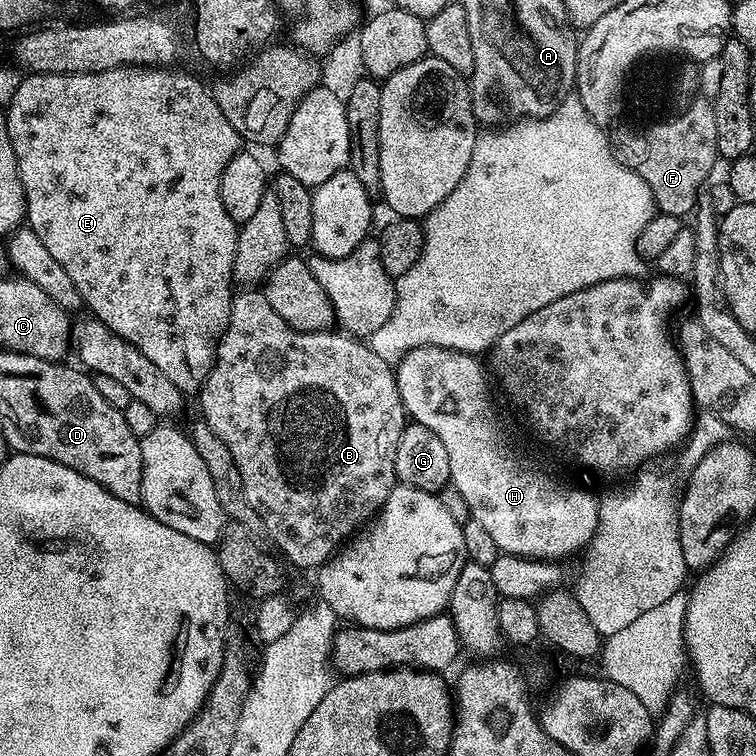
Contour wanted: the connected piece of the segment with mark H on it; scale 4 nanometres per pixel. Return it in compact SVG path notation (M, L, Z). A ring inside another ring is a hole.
M422 346L410 350L400 359L399 364L395 365L396 385L398 386L398 394L402 400L402 406L405 413L415 423L426 426L430 430L434 430L434 434L438 434L438 439L442 442L442 446L446 446L446 454L450 454L450 470L452 471L451 487L458 490L458 494L462 494L462 498L466 498L466 506L468 507L469 517L477 520L483 528L490 533L490 538L494 538L494 542L500 548L501 553L509 556L526 556L529 560L551 560L553 562L563 561L563 556L571 554L575 548L583 549L591 542L591 538L598 526L598 510L599 502L597 493L587 492L584 488L575 488L572 484L563 484L560 480L555 480L552 476L547 476L544 472L539 472L536 468L527 468L522 461L516 457L516 452L512 449L510 441L504 437L504 432L500 429L500 424L496 421L496 412L492 409L492 396L488 393L489 373L479 364L477 357L471 352L459 352L458 350L450 350L442 346Z

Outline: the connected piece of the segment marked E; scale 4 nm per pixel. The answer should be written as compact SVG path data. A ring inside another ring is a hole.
M133 66L133 67L131 67L131 68L115 68L115 69L114 69L114 70L102 70L102 71L101 71L101 72L99 72L99 73L98 73L98 74L50 74L50 73L49 73L49 72L38 72L38 73L35 73L35 74L28 74L28 75L25 75L25 76L24 76L24 77L23 77L23 79L21 79L21 82L20 82L20 85L19 85L19 86L18 86L18 90L14 90L14 98L13 98L13 99L12 99L12 101L10 101L10 103L8 103L8 104L7 104L7 106L6 106L6 115L7 115L7 117L8 117L8 133L9 133L9 134L10 134L10 146L14 146L14 154L15 154L15 155L16 155L16 165L17 165L17 166L18 166L18 174L19 174L19 175L20 175L20 181L21 181L21 182L22 182L22 186L23 186L23 187L24 187L24 206L25 206L25 209L26 209L26 224L27 224L27 227L30 227L30 228L32 228L32 229L33 229L33 230L34 230L34 234L38 234L38 238L42 238L42 246L46 246L46 250L50 250L50 255L51 255L51 256L53 256L53 257L54 257L54 259L55 259L55 260L57 260L57 262L58 262L58 263L60 263L60 265L62 265L62 270L66 270L66 274L70 274L70 279L72 279L72 280L73 280L73 281L74 281L74 286L78 286L78 290L79 290L79 291L80 291L80 298L81 298L81 301L83 301L83 303L84 303L84 304L85 304L85 305L86 305L86 308L87 308L87 304L88 304L88 309L87 309L87 311L88 311L88 312L89 312L89 313L91 313L91 315L93 315L93 316L95 316L95 317L96 317L96 319L97 319L97 320L101 320L101 322L102 322L102 323L103 323L103 324L104 324L104 325L106 325L106 326L107 326L107 328L109 328L109 329L110 329L110 330L114 330L114 334L118 334L118 335L119 335L119 336L121 336L121 337L122 337L122 339L124 339L124 340L125 340L125 341L126 341L126 342L130 342L130 343L131 343L131 344L132 344L132 345L134 345L134 346L135 346L135 347L136 347L136 348L137 348L137 350L138 350L138 351L139 351L139 352L141 352L141 353L142 353L142 354L146 354L146 358L150 358L150 362L154 362L154 366L158 366L158 370L162 370L162 374L166 374L166 378L170 378L170 382L174 382L174 386L178 386L178 387L179 387L179 388L180 388L180 390L181 390L181 392L183 392L183 393L185 393L185 394L191 394L191 392L192 392L192 394L196 394L196 393L199 393L199 390L200 390L200 387L202 387L202 385L204 385L204 379L206 379L206 378L207 378L207 376L208 376L208 375L209 375L209 374L210 374L210 370L211 370L211 369L212 369L212 364L213 364L213 363L214 363L214 362L215 362L215 361L216 361L216 345L217 345L217 344L219 344L219 342L220 342L220 336L221 336L221 334L222 334L222 333L224 333L224 327L225 327L225 326L227 326L227 324L228 324L228 319L229 319L229 318L230 318L230 306L231 306L231 305L232 305L232 298L233 298L233 295L234 295L234 287L233 287L233 288L232 288L232 284L233 284L233 285L234 285L234 277L233 277L233 274L232 274L232 271L233 271L233 270L234 270L234 254L235 254L235 253L236 253L236 233L237 233L237 231L238 231L238 226L237 226L237 225L236 225L236 224L235 224L235 223L234 223L234 222L233 222L233 220L232 220L232 219L231 219L231 218L230 218L230 214L226 214L226 206L222 206L222 198L221 198L221 197L220 197L220 179L221 179L221 178L222 178L222 170L226 170L226 166L227 166L227 165L228 165L228 163L229 163L229 162L230 162L230 158L234 158L234 157L235 157L235 156L236 156L236 153L237 153L237 152L239 152L239 151L241 151L241 148L242 148L242 141L241 141L241 139L240 139L240 135L239 135L239 134L238 134L238 130L234 130L234 126L230 126L230 122L226 122L226 114L222 114L222 110L221 110L221 109L220 109L220 107L219 107L219 106L218 106L218 102L217 102L217 101L216 101L216 100L215 100L215 98L213 98L213 96L212 96L212 93L211 93L211 91L210 91L210 88L209 88L209 85L208 85L208 84L207 84L207 83L206 83L206 84L205 84L205 85L204 85L204 84L203 84L203 82L202 82L202 81L200 81L200 80L199 80L199 78L198 78L198 77L196 77L196 76L191 76L191 74L190 74L190 73L188 73L188 72L172 72L172 71L176 71L176 70L169 70L169 69L168 69L168 68L167 68L167 67L164 67L164 66Z

